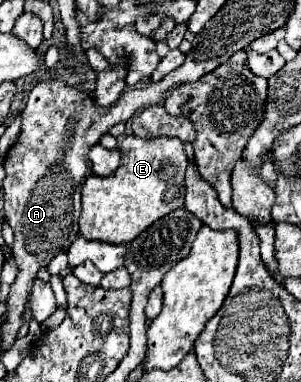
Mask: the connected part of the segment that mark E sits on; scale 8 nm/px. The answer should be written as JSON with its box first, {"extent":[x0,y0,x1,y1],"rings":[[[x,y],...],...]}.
{"extent":[80,135,188,243],"rings":[[[128,135],[120,139],[118,149],[122,153],[122,165],[108,177],[90,175],[82,185],[80,233],[86,239],[128,243],[160,217],[184,207],[188,159],[178,137],[140,139]]]}

